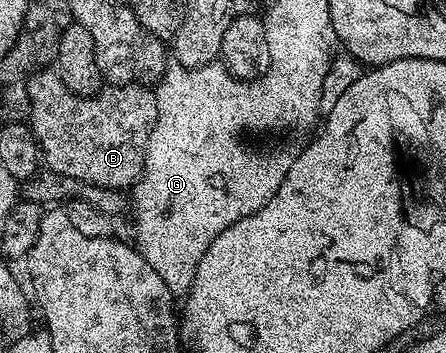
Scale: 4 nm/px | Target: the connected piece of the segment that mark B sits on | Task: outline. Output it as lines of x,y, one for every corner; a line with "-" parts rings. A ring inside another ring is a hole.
48,69
37,70
28,80
28,115
30,116
30,126
34,133
34,137
36,138
36,143
40,146
43,166
54,173
62,173
66,177
74,177
78,181
89,183
90,185
109,187
115,191
131,188
136,180
143,176
144,150
148,144
148,138
152,132
152,127
156,124
156,118
158,117
158,105
156,104
155,90
149,89
144,85
137,85
133,82
123,85
108,85
105,86
106,89
104,92
101,90
99,93
93,94
91,97
85,97
83,95
75,95
75,93
73,93
72,90
70,90
65,83
60,80
59,74
57,74
55,70
44,70

